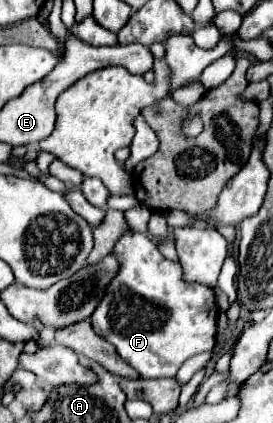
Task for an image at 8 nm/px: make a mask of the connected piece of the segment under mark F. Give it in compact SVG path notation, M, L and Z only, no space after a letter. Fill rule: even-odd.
M134 229L118 239L112 253L118 259L118 273L90 321L132 369L152 379L174 377L186 359L216 345L218 307L212 287L184 281L180 261L166 259L144 233Z

